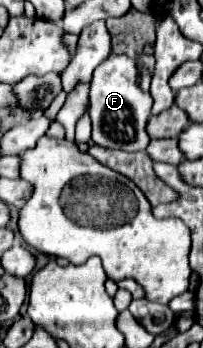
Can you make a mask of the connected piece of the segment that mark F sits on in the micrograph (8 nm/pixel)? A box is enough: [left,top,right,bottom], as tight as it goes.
[89,55,151,151]

